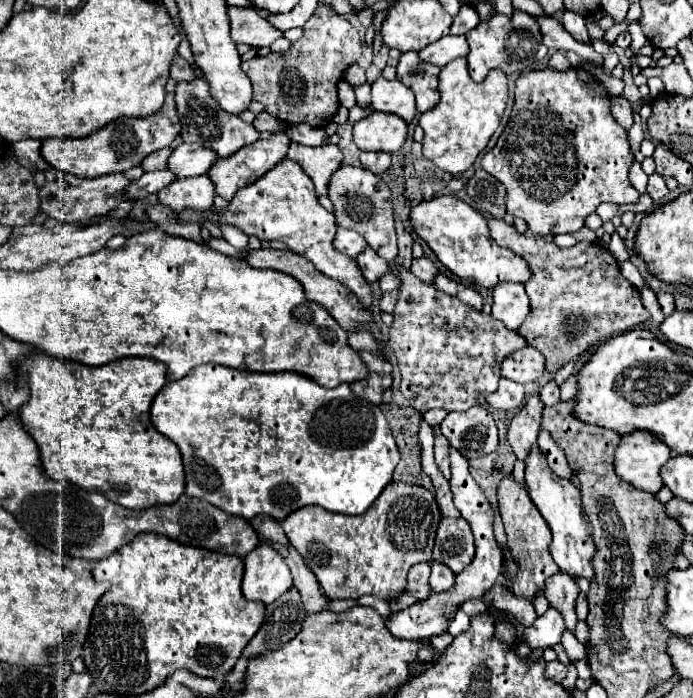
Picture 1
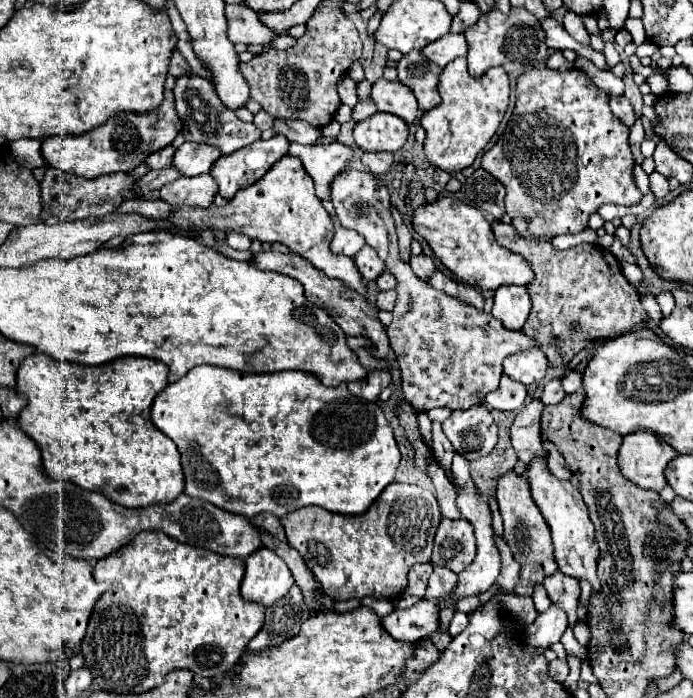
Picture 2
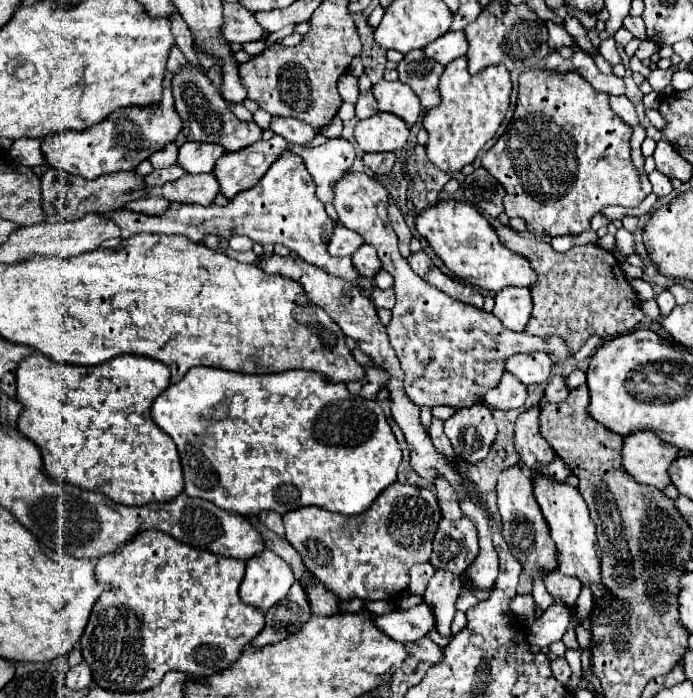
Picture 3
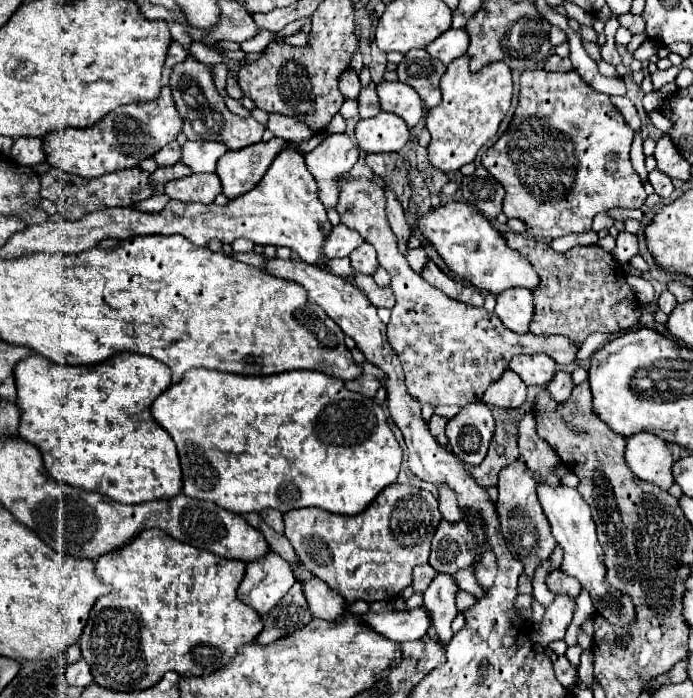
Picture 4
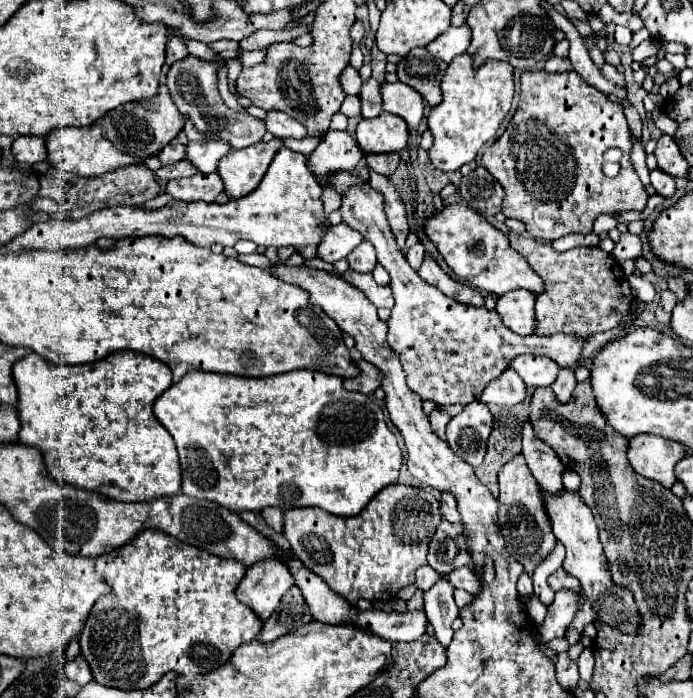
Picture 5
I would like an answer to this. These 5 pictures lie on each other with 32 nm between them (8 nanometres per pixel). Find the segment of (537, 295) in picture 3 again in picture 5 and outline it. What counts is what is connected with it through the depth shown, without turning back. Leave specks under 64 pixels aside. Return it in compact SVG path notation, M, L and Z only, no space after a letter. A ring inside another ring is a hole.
M508 234L510 246L520 252L532 270L544 280L544 292L536 294L536 326L534 334L574 334L590 336L594 332L606 332L618 326L634 322L632 316L632 290L620 264L612 254L602 248L572 248L568 252L556 252L548 242L540 242L528 236Z

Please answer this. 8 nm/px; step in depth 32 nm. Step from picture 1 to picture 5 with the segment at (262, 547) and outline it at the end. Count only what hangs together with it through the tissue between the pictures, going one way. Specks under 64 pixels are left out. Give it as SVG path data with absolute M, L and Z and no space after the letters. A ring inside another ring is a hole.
M270 556L248 566L236 590L236 596L242 604L250 606L260 616L260 620L268 620L280 604L280 598L292 584L294 578L286 562L276 556Z

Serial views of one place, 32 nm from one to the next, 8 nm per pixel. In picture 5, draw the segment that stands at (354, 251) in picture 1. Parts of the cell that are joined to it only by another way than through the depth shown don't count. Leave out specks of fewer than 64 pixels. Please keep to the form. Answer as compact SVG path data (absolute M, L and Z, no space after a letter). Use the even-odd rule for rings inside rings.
M338 224L338 226L330 226L330 230L324 234L320 246L318 246L318 256L326 262L336 262L346 258L360 242L362 242L362 234L354 232L348 224Z

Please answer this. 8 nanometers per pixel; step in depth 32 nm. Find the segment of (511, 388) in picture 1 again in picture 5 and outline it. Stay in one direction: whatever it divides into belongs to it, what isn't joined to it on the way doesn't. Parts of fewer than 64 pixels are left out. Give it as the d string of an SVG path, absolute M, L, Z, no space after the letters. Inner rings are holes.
M504 370L492 384L486 386L482 394L484 404L498 404L498 406L516 406L526 398L526 384L522 378L512 370Z

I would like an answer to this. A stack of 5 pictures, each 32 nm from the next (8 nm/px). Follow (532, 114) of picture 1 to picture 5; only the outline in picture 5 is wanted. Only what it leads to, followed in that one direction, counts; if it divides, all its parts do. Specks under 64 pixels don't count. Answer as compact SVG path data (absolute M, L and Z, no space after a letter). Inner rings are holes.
M522 72L520 78L520 104L506 132L482 154L482 166L502 184L506 196L502 214L526 224L532 238L552 242L570 232L592 232L592 224L598 214L614 214L622 210L644 210L648 194L630 162L632 132L626 122L620 104L608 100L606 94L586 84L576 72ZM608 148L620 148L620 172L614 178L604 176L604 152Z

